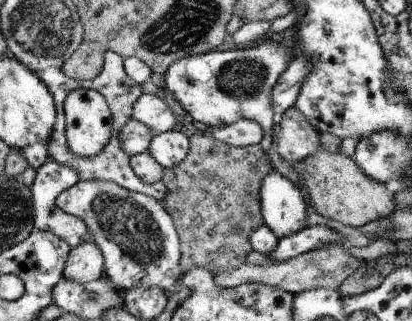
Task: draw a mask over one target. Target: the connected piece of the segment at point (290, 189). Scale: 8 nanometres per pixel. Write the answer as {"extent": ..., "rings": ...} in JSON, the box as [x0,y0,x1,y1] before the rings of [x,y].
{"extent":[262,171,309,239],"rings":[[[271,171],[262,182],[262,215],[278,239],[309,227],[307,207],[300,188],[279,172]]]}

